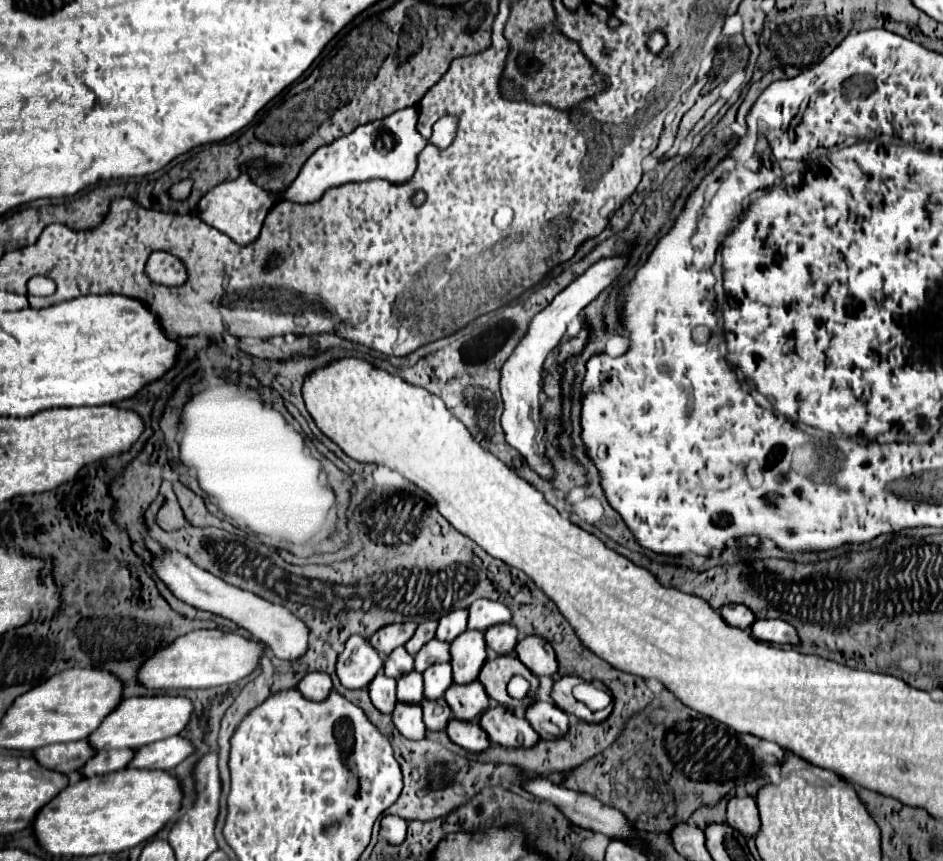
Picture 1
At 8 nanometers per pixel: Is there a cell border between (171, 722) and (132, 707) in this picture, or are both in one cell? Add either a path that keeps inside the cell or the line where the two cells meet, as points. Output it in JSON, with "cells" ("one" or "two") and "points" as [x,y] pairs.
{"cells":"one","points":[[147,720]]}

